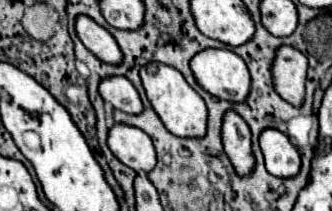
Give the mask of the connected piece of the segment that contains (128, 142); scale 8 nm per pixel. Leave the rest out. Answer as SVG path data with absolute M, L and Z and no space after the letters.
M114 125L108 133L110 151L130 169L150 173L156 167L156 149L152 139L136 127Z

